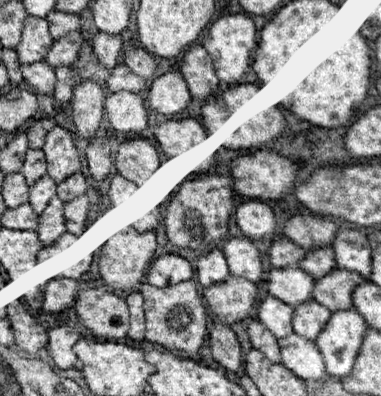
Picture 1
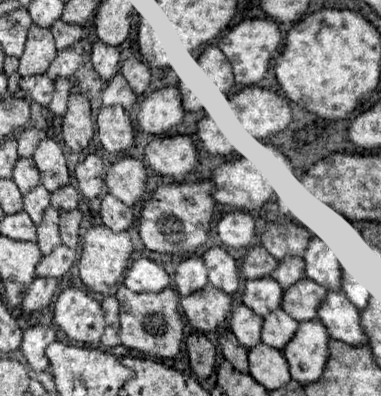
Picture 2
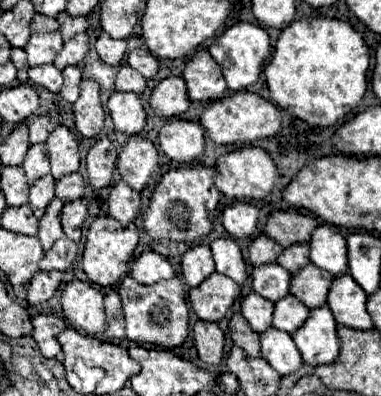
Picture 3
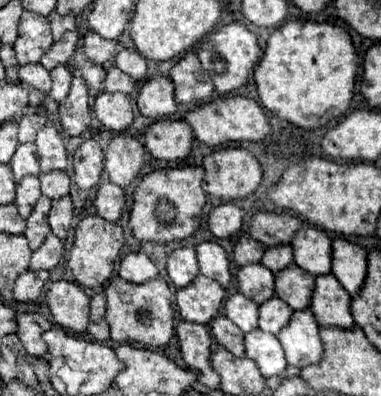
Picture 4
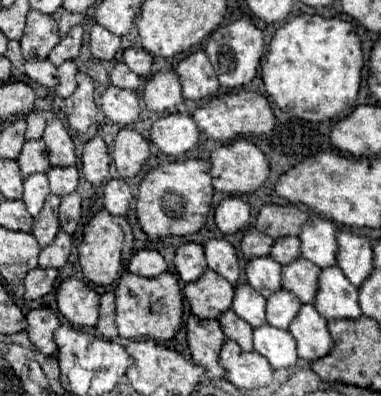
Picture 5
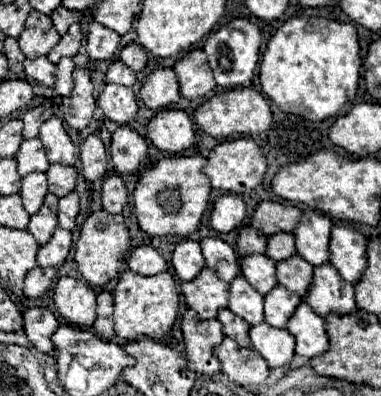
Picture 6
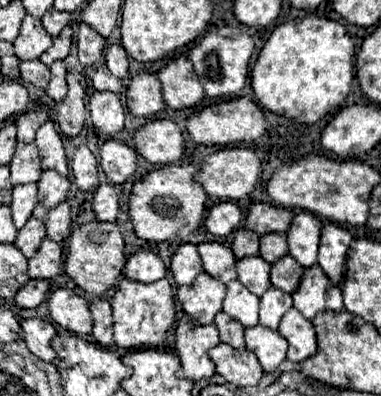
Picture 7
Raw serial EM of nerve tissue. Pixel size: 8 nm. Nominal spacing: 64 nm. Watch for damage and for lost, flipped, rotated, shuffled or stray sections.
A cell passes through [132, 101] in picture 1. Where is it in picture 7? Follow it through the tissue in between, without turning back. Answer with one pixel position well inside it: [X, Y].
[107, 114]

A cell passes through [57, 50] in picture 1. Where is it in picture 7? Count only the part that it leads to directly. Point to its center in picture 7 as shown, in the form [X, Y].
[60, 47]

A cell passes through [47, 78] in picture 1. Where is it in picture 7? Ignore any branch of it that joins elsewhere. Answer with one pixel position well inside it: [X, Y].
[36, 73]

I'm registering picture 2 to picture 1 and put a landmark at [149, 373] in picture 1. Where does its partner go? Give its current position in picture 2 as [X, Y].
[127, 379]

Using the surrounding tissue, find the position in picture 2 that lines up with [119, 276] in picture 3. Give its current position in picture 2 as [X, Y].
[112, 282]

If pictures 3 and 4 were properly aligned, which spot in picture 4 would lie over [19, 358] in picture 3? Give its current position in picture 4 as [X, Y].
[7, 359]

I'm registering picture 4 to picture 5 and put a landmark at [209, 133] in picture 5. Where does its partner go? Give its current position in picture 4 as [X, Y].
[199, 136]

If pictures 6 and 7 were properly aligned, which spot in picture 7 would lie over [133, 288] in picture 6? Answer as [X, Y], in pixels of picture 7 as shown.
[133, 297]

